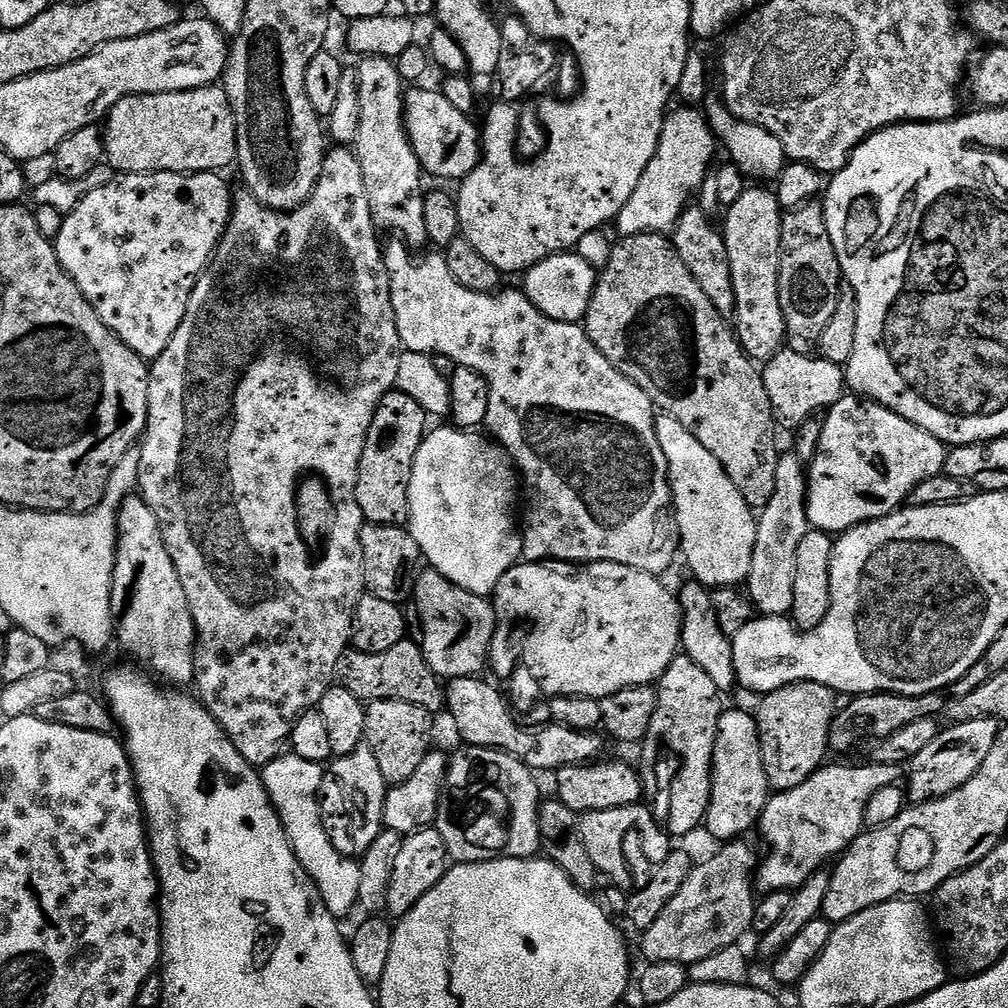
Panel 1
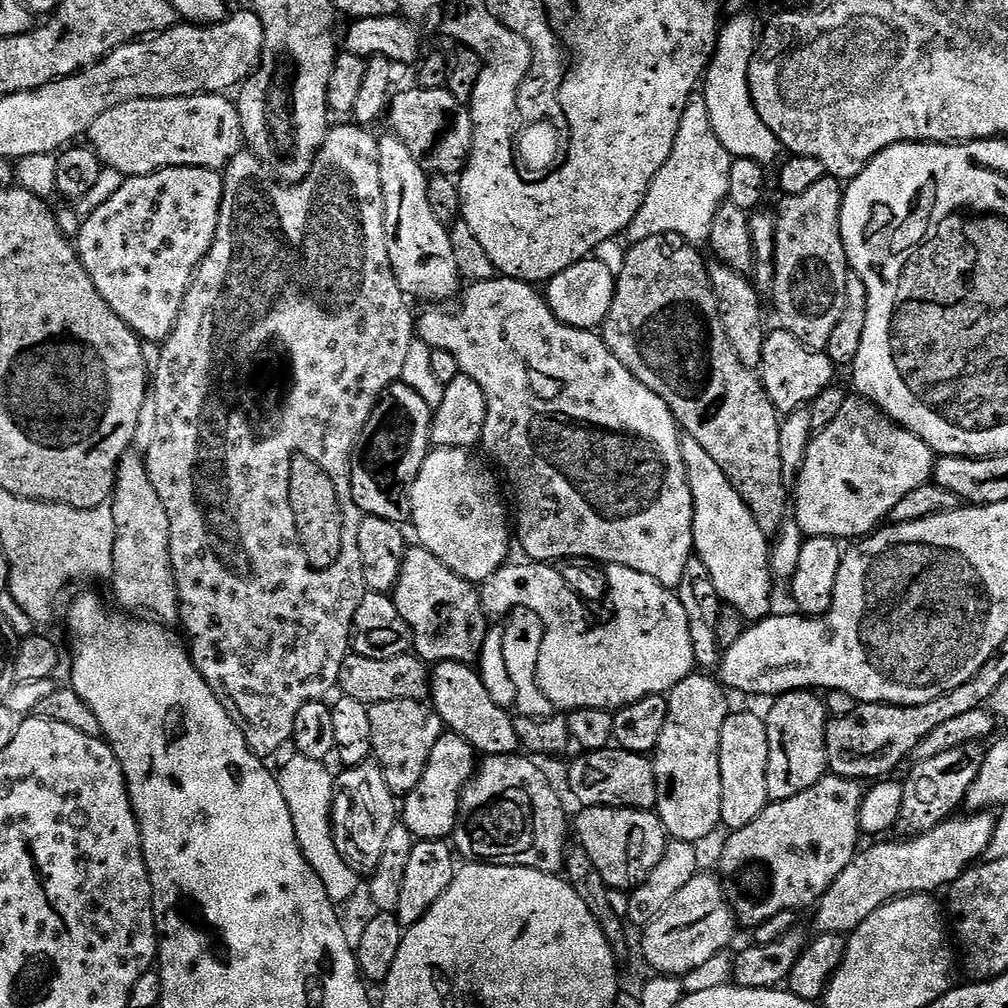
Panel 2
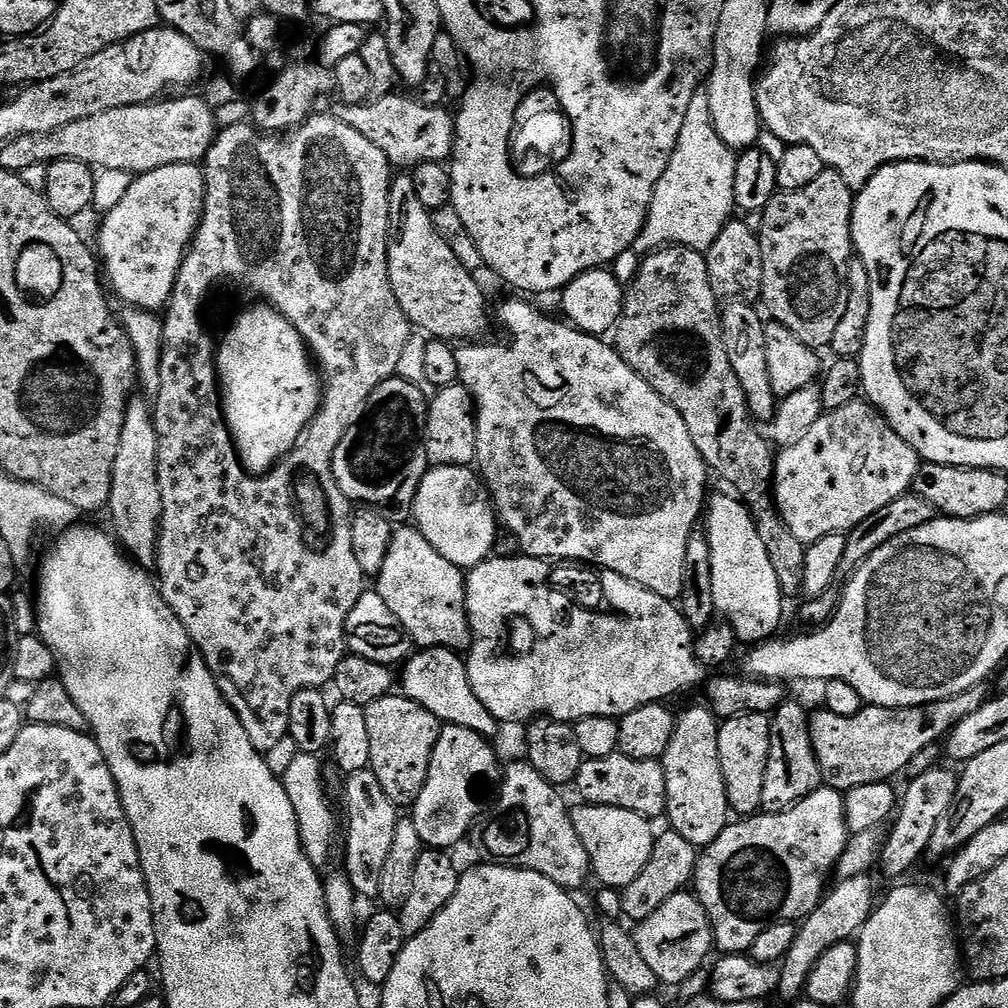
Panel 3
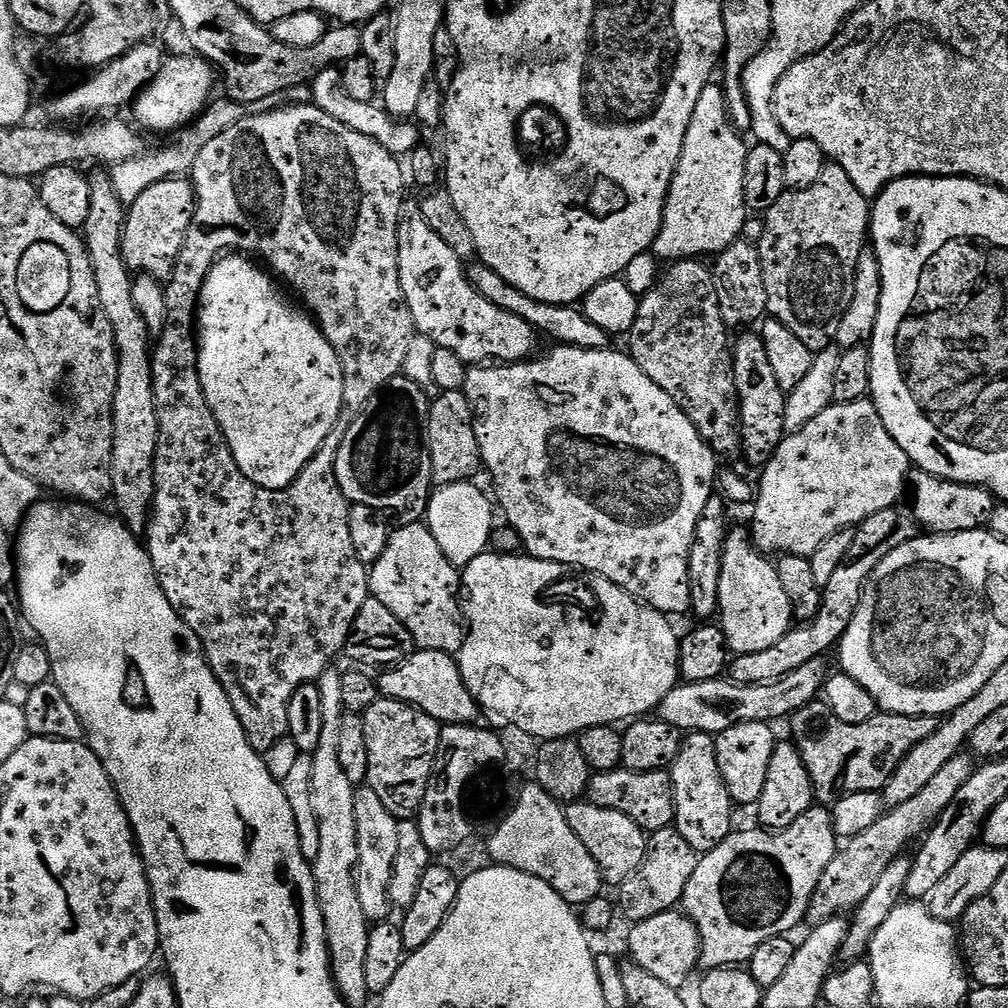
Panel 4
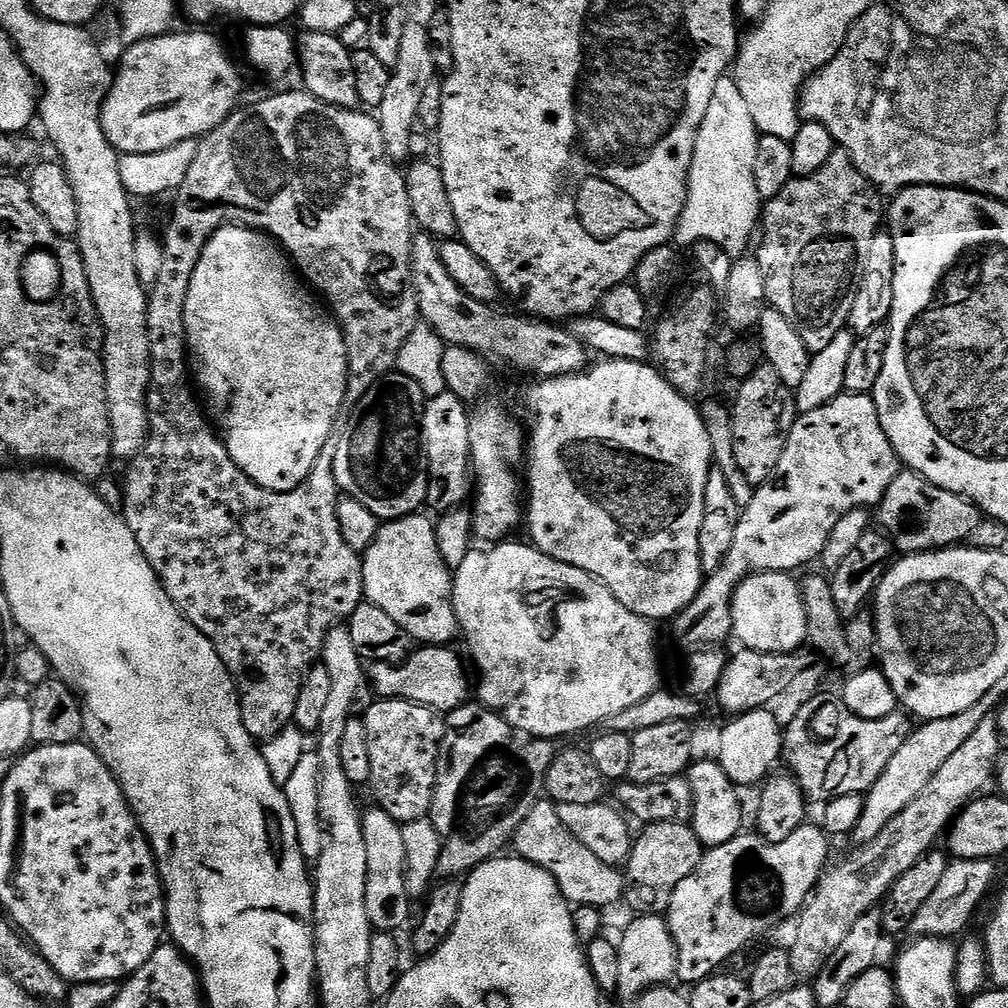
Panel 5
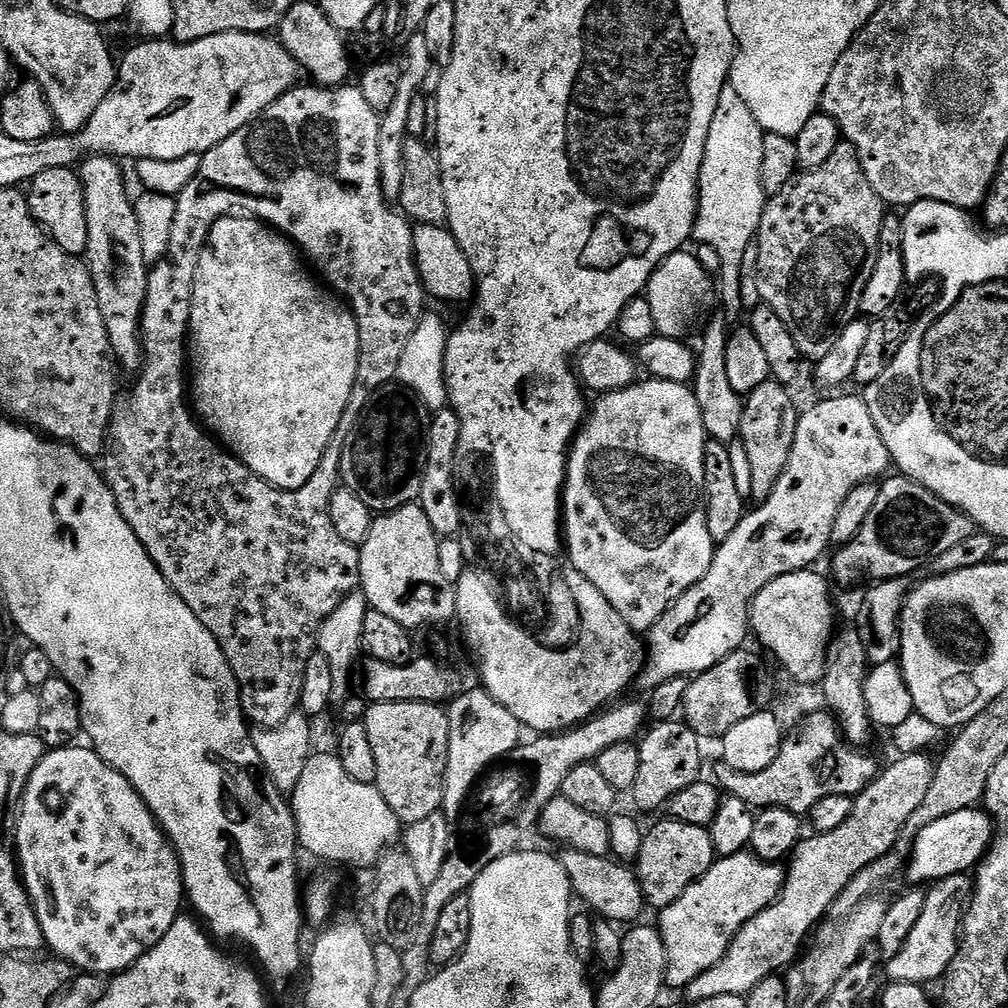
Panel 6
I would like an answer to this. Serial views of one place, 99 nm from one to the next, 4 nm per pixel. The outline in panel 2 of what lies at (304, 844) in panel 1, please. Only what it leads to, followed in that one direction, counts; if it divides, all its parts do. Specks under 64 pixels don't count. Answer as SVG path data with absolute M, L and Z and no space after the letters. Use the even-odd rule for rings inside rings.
M305 756L293 758L286 766L279 769L278 779L282 798L286 798L286 806L290 806L290 818L294 822L294 834L306 862L318 874L322 886L326 886L326 894L333 905L341 906L356 891L361 891L362 880L338 854L338 846L332 833L332 793L334 791L334 772L322 760L311 760Z

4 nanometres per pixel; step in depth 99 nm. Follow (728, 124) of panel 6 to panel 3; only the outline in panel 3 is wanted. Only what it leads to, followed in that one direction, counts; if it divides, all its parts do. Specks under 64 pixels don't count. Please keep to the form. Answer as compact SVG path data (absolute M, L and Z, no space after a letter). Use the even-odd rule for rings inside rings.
M701 86L694 98L690 98L690 106L686 106L682 134L678 134L674 154L656 184L644 229L634 245L635 251L647 254L658 248L679 246L706 253L737 211L734 198L736 158L737 153L722 142L712 125L708 90Z

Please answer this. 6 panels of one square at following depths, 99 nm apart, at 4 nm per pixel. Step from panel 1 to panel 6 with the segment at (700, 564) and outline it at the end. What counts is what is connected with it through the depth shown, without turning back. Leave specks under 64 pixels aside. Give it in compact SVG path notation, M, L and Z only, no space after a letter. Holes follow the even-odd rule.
M805 570L803 572L791 572L790 574L782 574L782 578L774 578L774 582L770 582L766 586L762 586L762 590L758 590L758 594L752 599L752 608L748 611L748 623L750 632L753 637L760 639L760 644L764 648L769 648L774 655L780 659L780 664L789 672L791 679L798 684L811 684L823 681L824 678L824 659L828 656L828 646L834 635L834 627L832 628L832 596L828 593L828 584L822 577L816 573L816 570Z

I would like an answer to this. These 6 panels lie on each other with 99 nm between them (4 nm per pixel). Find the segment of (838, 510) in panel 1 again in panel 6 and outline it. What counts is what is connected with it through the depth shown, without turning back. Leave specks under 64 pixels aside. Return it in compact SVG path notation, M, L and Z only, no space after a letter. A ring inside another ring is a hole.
M859 395L836 396L833 400L814 405L809 412L801 411L798 430L794 434L794 450L790 450L790 462L786 470L782 470L778 486L774 486L770 498L755 505L753 512L752 509L745 511L734 534L719 541L713 551L710 570L706 570L704 577L690 586L682 598L675 600L647 633L646 663L638 677L638 684L647 690L654 690L662 682L670 682L679 676L691 678L709 672L722 662L722 658L741 651L745 647L744 639L750 636L748 611L758 590L774 582L774 578L782 578L782 574L811 569L815 565L812 563L832 544L834 518L838 518L838 510L846 494L859 484L879 481L889 471L887 468L890 468L890 457L886 442L882 442L878 426L874 426L874 418L870 418L870 410Z

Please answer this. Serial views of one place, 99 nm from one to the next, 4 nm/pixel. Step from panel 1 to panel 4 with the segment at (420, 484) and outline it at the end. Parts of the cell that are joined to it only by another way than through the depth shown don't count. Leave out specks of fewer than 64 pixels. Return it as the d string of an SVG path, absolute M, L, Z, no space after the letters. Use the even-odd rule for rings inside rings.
M459 482L457 484L441 484L435 489L428 497L428 507L426 509L426 523L428 529L434 534L434 542L438 542L438 546L442 546L442 554L446 554L446 558L449 562L457 566L463 566L469 564L474 558L478 558L483 552L489 551L490 544L488 544L488 539L492 536L492 508L494 512L494 504L488 496L483 492L482 489L476 485L476 482Z

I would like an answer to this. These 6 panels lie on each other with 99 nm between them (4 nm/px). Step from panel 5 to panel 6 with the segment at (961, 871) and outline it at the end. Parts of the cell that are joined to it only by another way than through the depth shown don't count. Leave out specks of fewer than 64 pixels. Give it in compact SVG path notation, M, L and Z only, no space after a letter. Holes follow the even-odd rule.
M961 874L935 881L927 889L922 915L914 930L906 938L898 955L887 961L889 981L915 980L917 982L939 981L947 972L950 962L954 962L956 950L960 946L960 934L968 901L972 898L974 880L971 875Z

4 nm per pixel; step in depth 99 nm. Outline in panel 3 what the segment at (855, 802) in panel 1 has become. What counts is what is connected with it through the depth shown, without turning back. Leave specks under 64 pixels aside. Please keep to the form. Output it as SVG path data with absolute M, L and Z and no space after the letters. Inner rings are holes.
M821 786L787 812L757 814L729 823L714 843L703 849L696 862L694 895L700 899L710 918L712 938L721 953L747 953L754 946L755 939L768 927L799 921L820 905L826 892L824 879L835 869L842 850L848 845L850 833L844 799L836 789Z

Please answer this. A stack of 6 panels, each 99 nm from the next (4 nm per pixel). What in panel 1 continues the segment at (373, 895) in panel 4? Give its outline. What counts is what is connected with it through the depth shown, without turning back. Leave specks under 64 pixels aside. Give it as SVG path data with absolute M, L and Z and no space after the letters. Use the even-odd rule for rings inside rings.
M361 746L354 750L354 754L338 756L331 761L330 770L324 773L324 785L320 788L320 813L326 834L330 834L330 842L334 842L342 855L364 857L385 831L384 807L389 787L382 778L382 770L372 748Z

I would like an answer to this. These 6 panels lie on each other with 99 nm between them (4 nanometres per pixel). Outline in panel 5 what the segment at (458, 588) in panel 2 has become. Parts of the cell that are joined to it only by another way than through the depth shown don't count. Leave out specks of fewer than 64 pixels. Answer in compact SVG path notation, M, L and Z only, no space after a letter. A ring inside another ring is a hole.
M424 514L381 523L378 538L364 553L366 600L394 618L398 626L424 646L448 646L460 632L452 601L453 569L438 550L436 525Z

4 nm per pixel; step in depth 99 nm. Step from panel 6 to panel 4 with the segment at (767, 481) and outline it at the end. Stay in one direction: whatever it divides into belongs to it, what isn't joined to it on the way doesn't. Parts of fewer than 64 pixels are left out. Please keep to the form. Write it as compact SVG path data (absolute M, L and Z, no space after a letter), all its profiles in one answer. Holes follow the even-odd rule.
M744 330L739 333L740 341L735 341L732 353L736 393L740 399L740 439L742 453L752 464L763 466L778 450L786 435L786 402L787 395L778 386L778 377L770 366L770 357L766 355L766 346L759 331Z

